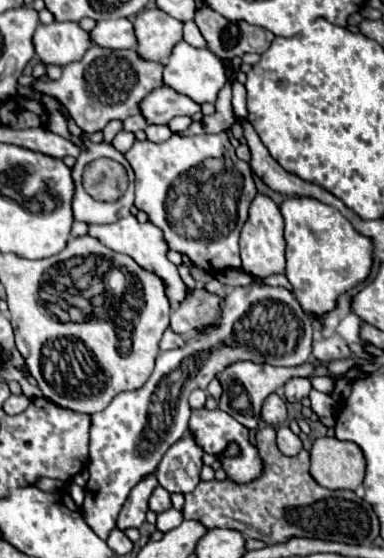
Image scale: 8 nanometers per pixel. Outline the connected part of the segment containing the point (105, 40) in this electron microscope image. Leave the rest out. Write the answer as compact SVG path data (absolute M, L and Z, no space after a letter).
M127 18L117 20L99 20L89 32L91 42L101 48L133 48L137 44L133 36L133 24Z

